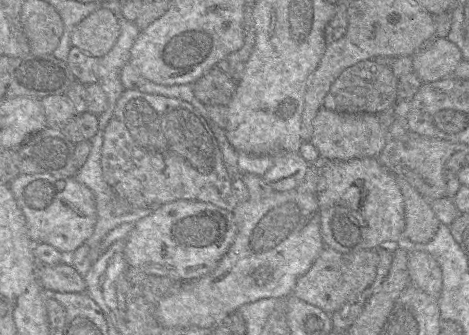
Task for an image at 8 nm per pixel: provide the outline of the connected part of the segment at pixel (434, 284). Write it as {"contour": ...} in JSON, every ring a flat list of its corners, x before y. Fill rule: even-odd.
{"contour":[[425,251,409,253,408,270,410,283,439,299,442,287,442,272,437,261]]}

